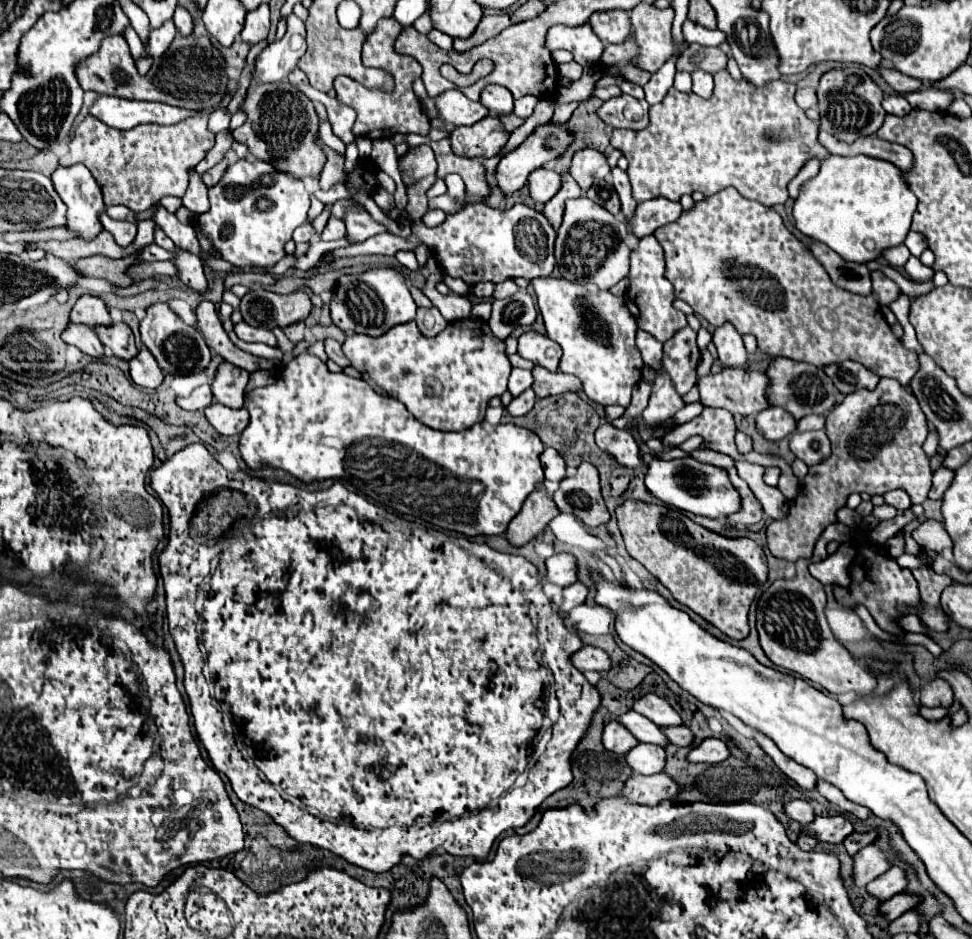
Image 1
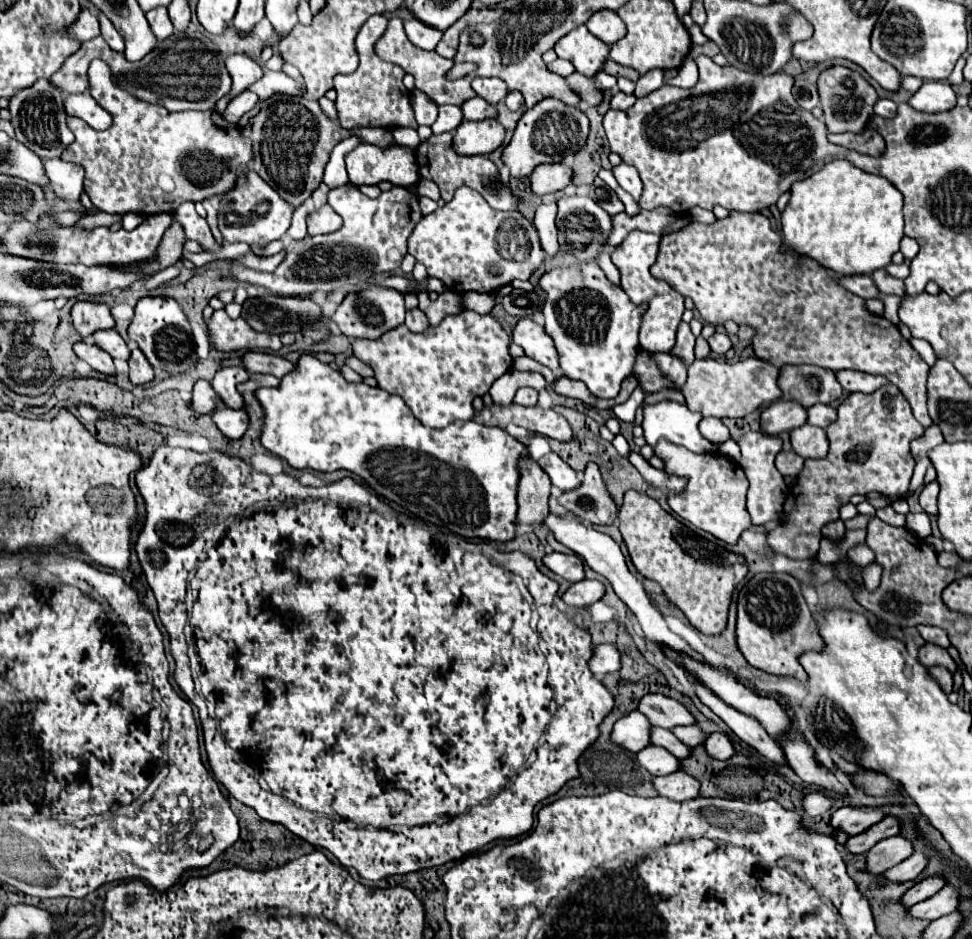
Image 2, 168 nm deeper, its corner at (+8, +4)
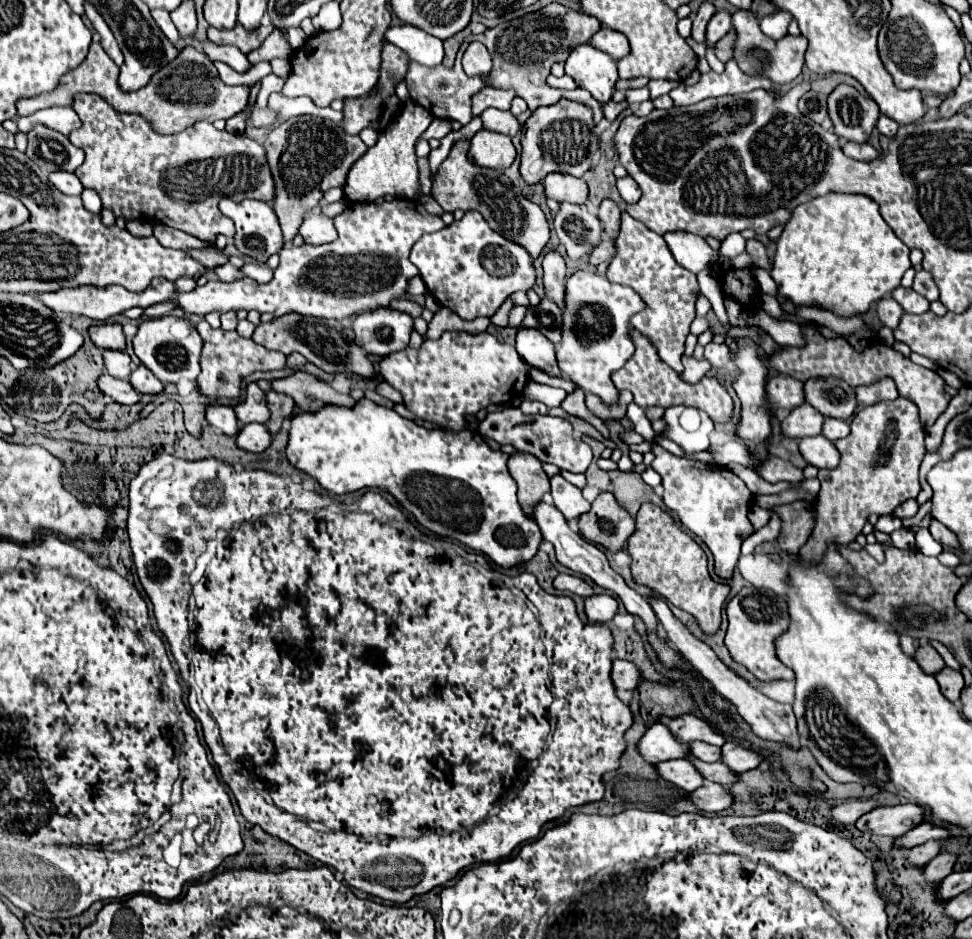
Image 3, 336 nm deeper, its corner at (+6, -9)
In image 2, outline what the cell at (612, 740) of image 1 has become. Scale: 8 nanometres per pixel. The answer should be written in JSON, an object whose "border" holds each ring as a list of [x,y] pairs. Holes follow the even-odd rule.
{"border":[[[633,711],[615,723],[611,739],[633,753],[639,753],[643,747],[651,745],[651,723],[641,711]]]}

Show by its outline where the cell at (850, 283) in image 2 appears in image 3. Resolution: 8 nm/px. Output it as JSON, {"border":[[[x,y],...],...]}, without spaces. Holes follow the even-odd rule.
{"border":[[[881,298],[877,302],[877,314],[881,318],[881,322],[889,328],[895,328],[899,324],[899,318],[903,314],[903,308],[893,300],[893,298]]]}

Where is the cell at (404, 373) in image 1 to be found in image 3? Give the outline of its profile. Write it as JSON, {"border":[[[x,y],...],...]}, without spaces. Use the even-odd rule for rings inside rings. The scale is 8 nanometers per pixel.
{"border":[[[443,332],[439,340],[423,340],[421,348],[405,348],[393,352],[379,362],[379,374],[403,396],[403,404],[419,420],[439,426],[443,432],[467,430],[467,414],[477,414],[489,404],[509,404],[521,396],[527,384],[527,362],[517,354],[515,346],[499,342],[493,334],[469,334],[469,332]]]}

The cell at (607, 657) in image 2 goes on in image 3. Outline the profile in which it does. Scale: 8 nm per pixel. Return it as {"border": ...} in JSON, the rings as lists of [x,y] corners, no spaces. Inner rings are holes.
{"border":[[[613,660],[613,670],[611,670],[611,682],[615,686],[616,695],[625,704],[629,704],[633,698],[633,688],[641,680],[637,666],[633,666],[627,660]]]}

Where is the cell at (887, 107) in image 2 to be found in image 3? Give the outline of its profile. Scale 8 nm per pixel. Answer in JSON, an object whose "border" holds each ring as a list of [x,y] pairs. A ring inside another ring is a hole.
{"border":[[[879,116],[877,130],[879,130],[881,134],[885,134],[885,136],[895,136],[895,134],[897,134],[897,128],[899,128],[899,124],[897,124],[895,120],[891,120],[891,118],[887,118],[887,116]]]}

